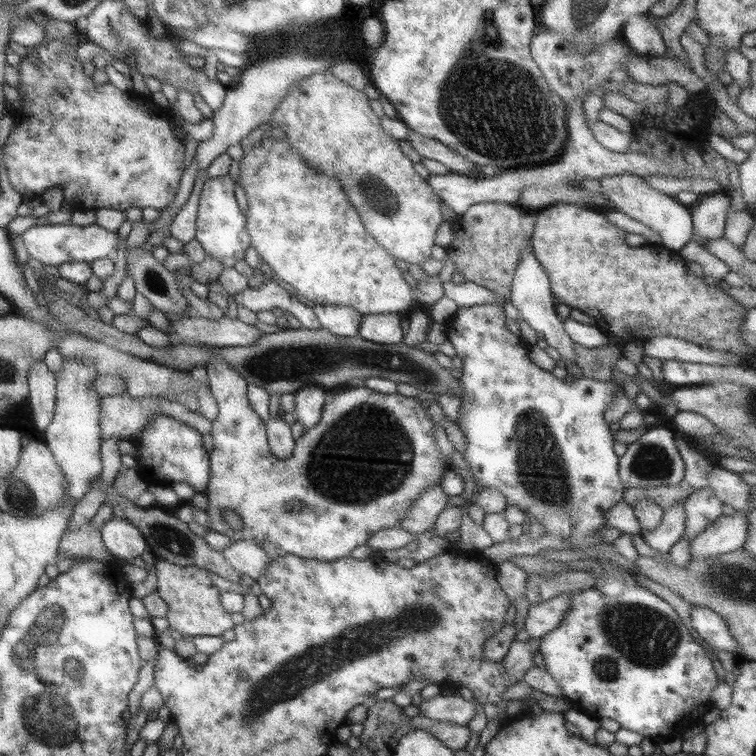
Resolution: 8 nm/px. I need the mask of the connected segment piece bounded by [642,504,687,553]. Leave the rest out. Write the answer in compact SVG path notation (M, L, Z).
M684 504L668 507L664 509L663 519L658 528L642 532L642 538L654 550L668 553L672 546L685 536L686 519Z

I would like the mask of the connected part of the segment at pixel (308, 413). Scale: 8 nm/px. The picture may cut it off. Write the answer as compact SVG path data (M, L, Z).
M306 386L295 392L296 420L305 426L305 430L319 424L329 391L322 386Z

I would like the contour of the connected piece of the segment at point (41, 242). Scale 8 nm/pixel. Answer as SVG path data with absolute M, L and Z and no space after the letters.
M47 223L44 226L32 226L26 230L22 239L31 258L42 262L44 265L54 267L68 262L71 264L90 263L94 260L111 257L117 253L118 244L122 242L118 232L108 232L98 224L82 227L72 224Z

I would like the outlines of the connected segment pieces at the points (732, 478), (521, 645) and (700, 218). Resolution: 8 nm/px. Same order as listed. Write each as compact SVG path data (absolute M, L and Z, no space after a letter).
M714 462L709 472L709 486L724 504L737 511L750 511L752 508L753 486L742 479L742 474L724 469Z
M530 637L529 640L511 642L507 655L502 662L507 672L507 677L514 683L525 680L527 670L530 670L536 662L534 654L540 651L541 639Z
M725 190L701 195L700 200L690 206L693 221L693 241L704 248L704 242L724 238L726 213L731 197Z

